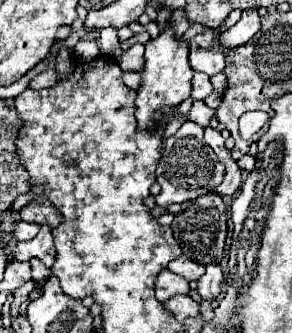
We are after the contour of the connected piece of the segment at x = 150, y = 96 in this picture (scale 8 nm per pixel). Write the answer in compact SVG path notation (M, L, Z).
M166 27L160 37L152 39L146 43L146 67L142 71L142 87L136 97L136 121L138 129L150 129L150 125L158 125L160 121L154 121L158 113L166 115L170 109L178 107L182 101L190 97L192 89L192 75L194 71L190 69L188 63L188 43L180 41L174 37L172 29Z

